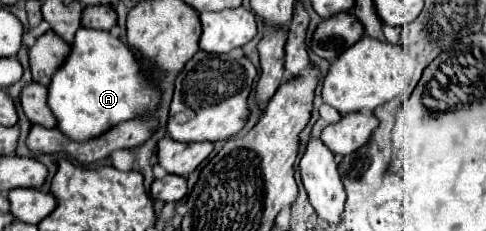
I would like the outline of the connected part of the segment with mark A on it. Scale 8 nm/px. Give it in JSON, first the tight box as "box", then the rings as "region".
{"box":[47,28,159,140],"region":[[[79,28],[67,60],[49,84],[47,104],[57,118],[57,128],[71,140],[89,140],[119,122],[155,108],[159,92],[139,72],[141,68],[133,52],[119,38],[103,30]]]}

